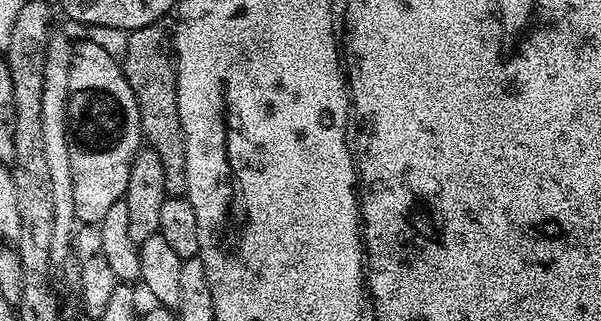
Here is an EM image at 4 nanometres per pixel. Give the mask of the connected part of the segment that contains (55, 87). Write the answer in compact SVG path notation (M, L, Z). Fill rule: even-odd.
M59 31L52 32L47 39L43 55L45 87L41 87L41 144L49 170L49 183L53 194L53 244L52 266L59 267L69 261L69 254L77 228L75 200L73 199L73 167L69 167L67 146L67 87L69 67L73 56L73 41Z

